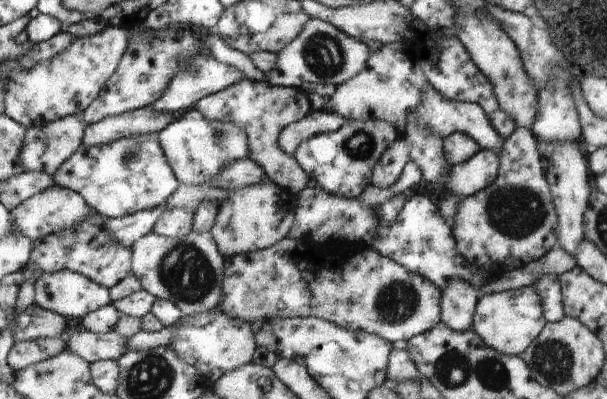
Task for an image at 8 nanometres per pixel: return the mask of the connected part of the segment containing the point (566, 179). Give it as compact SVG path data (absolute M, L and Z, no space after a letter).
M577 141L572 142L541 142L538 151L543 162L544 172L550 184L551 196L559 219L558 246L562 247L575 258L575 250L584 239L583 220L590 196L590 180L586 160L580 151Z

